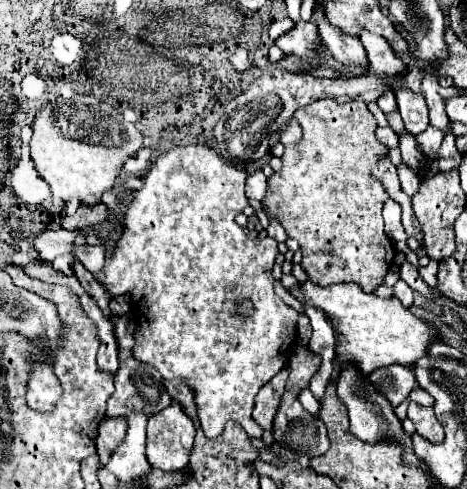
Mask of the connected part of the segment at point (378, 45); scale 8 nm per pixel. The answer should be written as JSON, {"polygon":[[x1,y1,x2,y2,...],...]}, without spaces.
{"polygon":[[363,30,361,42,369,54,369,64,371,64,368,68,369,74,375,76,405,74,405,70,411,68,411,66,405,66,399,58,395,58,395,54,389,52,389,44,383,36]]}

